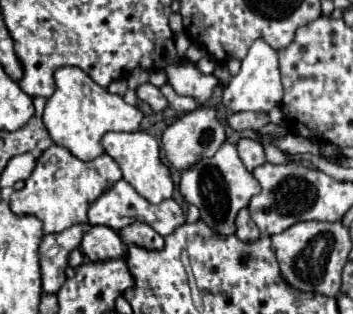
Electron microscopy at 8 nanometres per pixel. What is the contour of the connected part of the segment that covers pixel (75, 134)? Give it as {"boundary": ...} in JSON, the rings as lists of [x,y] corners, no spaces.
{"boundary":[[[62,67],[54,73],[56,91],[44,109],[44,125],[56,145],[66,147],[80,161],[92,161],[104,153],[102,137],[108,131],[140,131],[144,113],[128,105],[120,95],[96,85],[82,69]]]}

